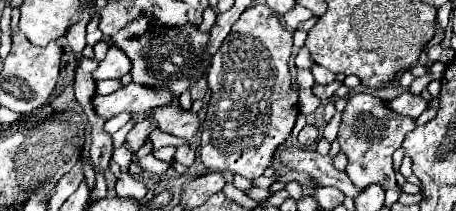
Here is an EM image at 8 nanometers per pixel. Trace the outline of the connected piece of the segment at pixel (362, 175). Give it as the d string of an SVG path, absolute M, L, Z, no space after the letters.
M355 94L347 100L347 108L341 116L337 142L341 144L341 152L349 160L345 172L353 180L353 184L361 190L371 184L379 184L385 190L395 188L395 170L393 170L391 156L397 148L401 148L407 132L411 132L417 126L415 118L395 114L385 104L387 102L371 94Z

